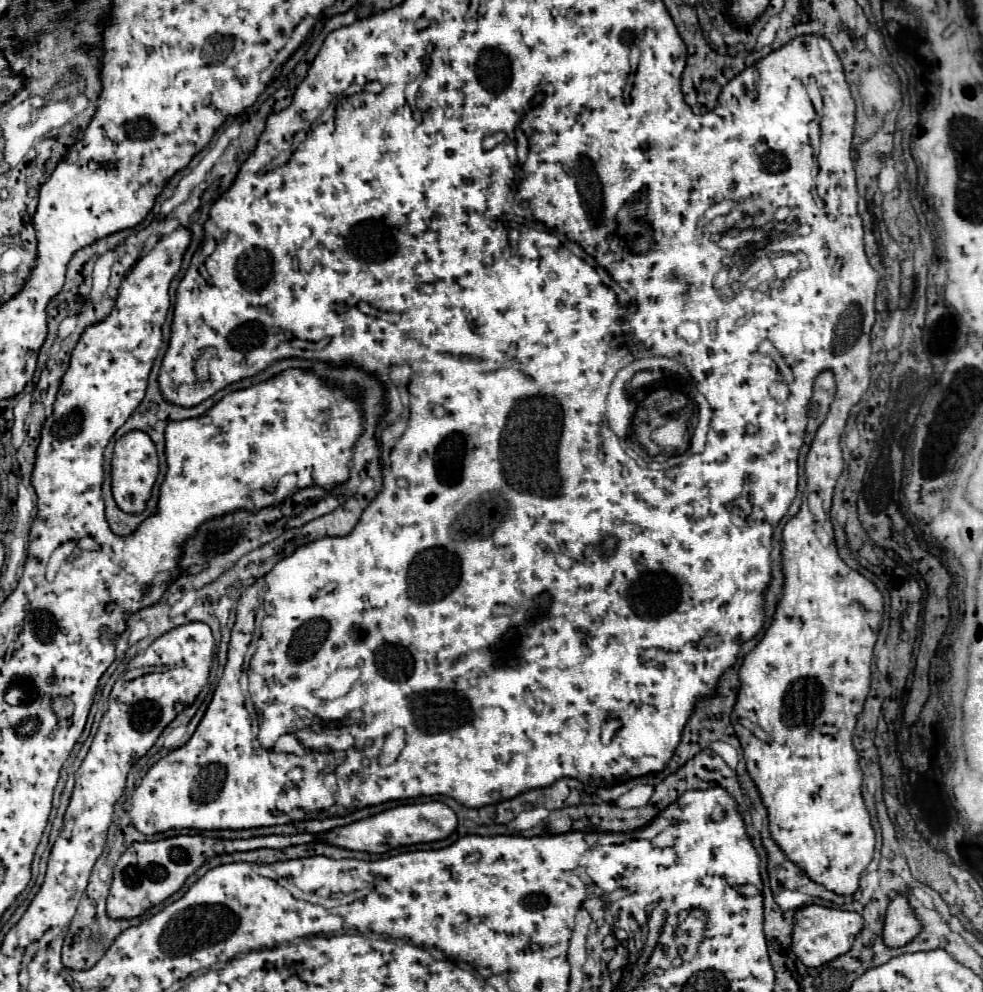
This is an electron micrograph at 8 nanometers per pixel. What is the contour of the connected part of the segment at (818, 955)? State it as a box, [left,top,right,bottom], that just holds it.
[793,905,863,967]

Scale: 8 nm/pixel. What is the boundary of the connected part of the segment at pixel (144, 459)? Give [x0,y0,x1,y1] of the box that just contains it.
[111,431,157,513]

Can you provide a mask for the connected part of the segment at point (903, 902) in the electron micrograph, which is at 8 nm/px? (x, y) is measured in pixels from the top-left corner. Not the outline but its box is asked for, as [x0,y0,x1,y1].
[883,895,921,947]

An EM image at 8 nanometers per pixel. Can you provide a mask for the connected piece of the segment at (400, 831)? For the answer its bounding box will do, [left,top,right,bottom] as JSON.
[323,801,457,853]

